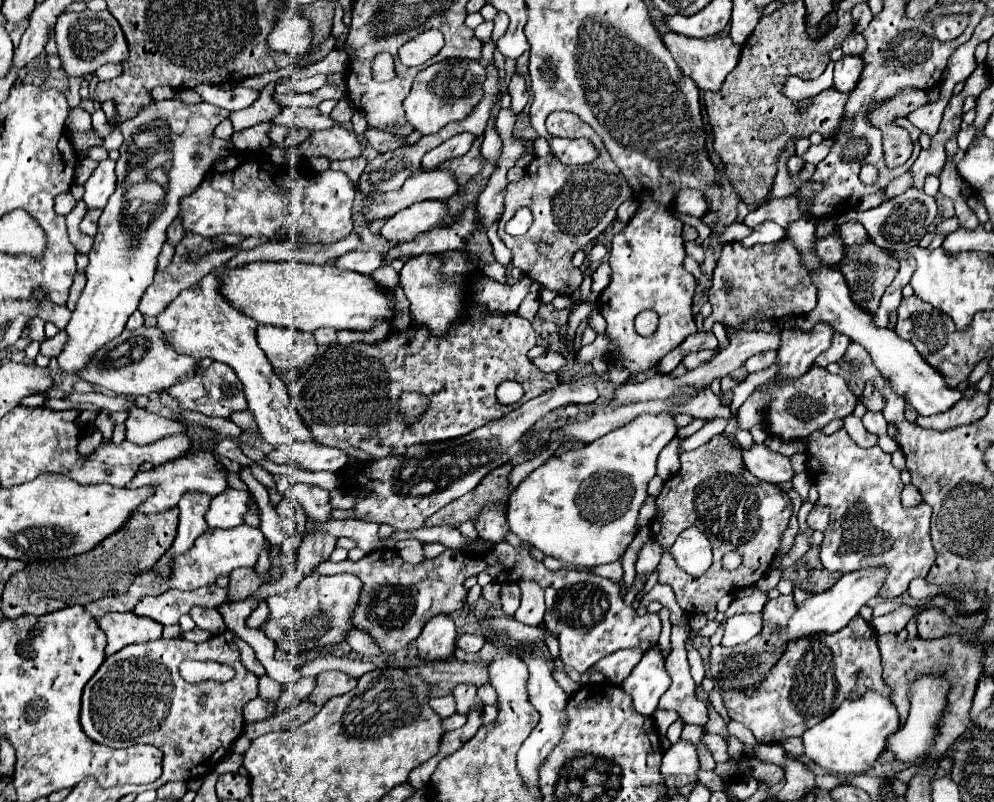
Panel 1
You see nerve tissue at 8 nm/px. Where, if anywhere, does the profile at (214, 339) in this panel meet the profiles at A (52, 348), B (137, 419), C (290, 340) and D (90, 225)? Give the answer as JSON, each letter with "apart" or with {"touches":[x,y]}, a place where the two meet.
{"A":"apart","B":"apart","C":{"touches":[262,350]},"D":"apart"}

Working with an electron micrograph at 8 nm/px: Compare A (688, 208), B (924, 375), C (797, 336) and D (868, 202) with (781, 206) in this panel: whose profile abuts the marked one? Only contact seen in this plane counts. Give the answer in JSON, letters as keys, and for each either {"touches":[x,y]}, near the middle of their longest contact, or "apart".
{"A":"apart","B":{"touches":[795,221]},"C":"apart","D":"apart"}

